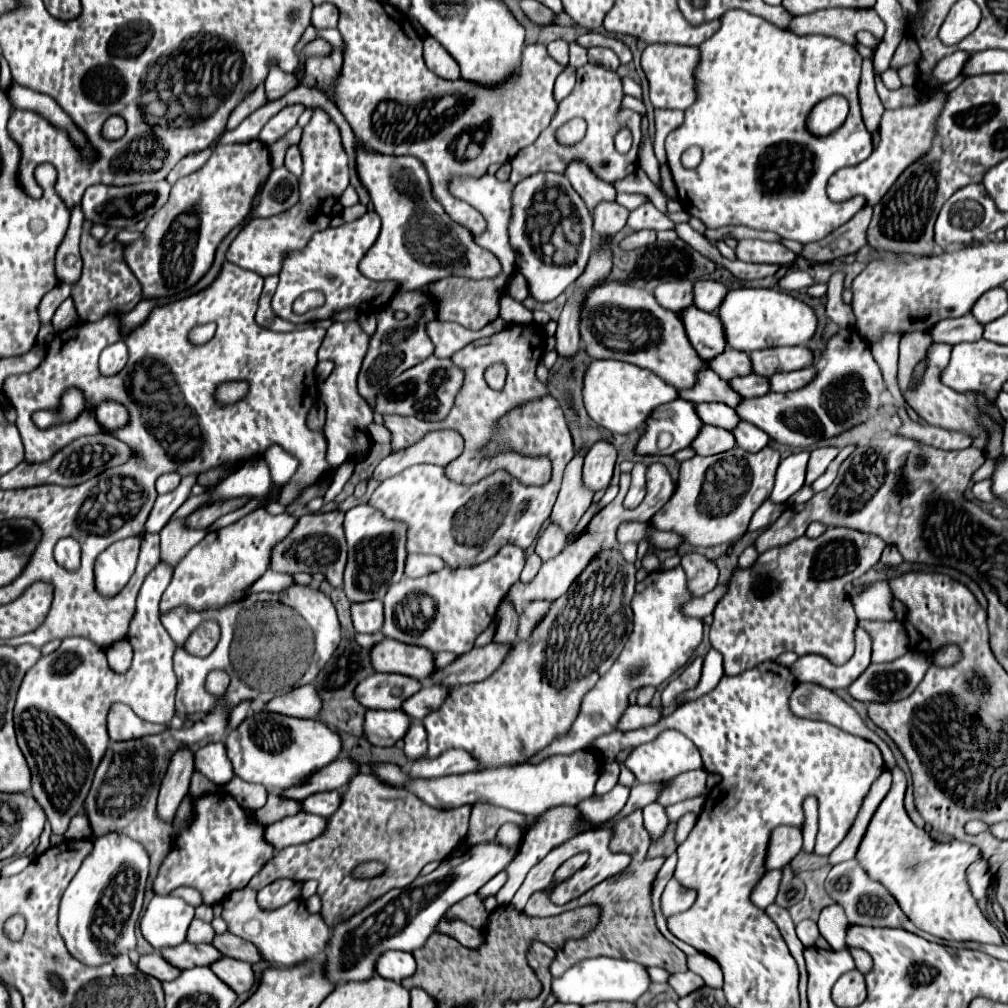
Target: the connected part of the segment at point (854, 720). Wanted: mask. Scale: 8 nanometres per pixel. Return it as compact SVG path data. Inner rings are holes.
M800 683L800 685L796 685L796 687L794 687L794 691L792 691L792 695L790 695L788 705L790 705L790 711L792 711L796 717L800 717L800 719L828 721L828 723L832 723L832 725L840 727L842 731L846 731L846 733L850 733L850 735L856 735L856 737L862 737L862 739L866 739L866 741L874 743L876 747L880 747L886 767L888 767L888 769L892 769L892 767L896 765L896 761L894 761L892 751L888 749L888 745L886 745L886 743L884 743L884 741L882 741L882 739L880 739L874 731L870 731L870 729L864 725L864 721L860 719L860 715L858 715L858 713L856 713L850 705L846 705L846 703L844 703L838 695L834 695L830 689L824 689L824 687L812 685L812 683Z

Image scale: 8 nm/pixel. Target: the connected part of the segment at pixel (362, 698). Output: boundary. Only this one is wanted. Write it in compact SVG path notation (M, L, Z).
M372 673L358 683L356 701L366 709L400 709L400 705L420 691L420 681L404 675Z

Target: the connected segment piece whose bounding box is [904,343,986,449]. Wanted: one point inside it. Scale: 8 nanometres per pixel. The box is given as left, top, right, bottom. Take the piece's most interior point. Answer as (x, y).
(940, 406)

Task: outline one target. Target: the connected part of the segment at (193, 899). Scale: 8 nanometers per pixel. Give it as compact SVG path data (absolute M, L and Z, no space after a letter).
M178 887L178 889L172 891L172 895L182 897L186 903L190 903L194 907L200 907L204 903L204 899L200 899L200 893L196 889L192 889L192 887Z

